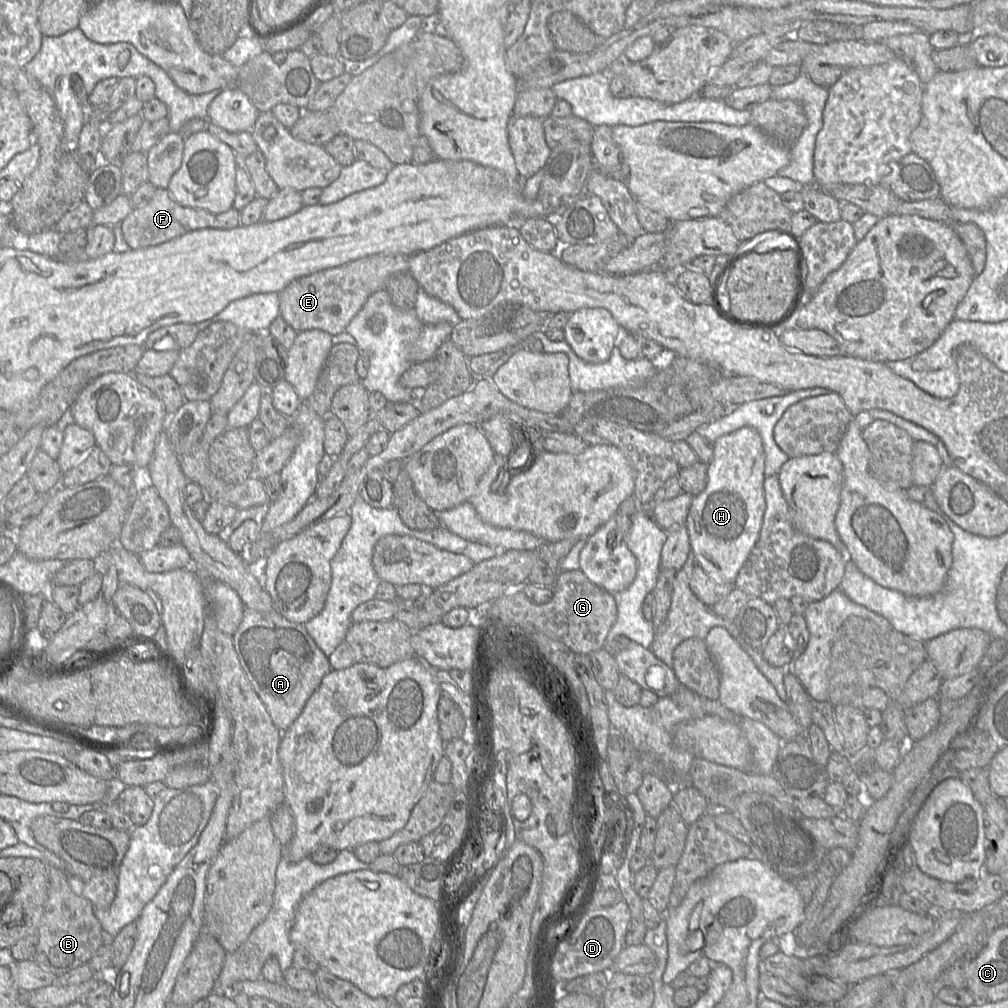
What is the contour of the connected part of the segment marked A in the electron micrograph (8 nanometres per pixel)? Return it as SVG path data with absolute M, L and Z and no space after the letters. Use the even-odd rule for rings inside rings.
M244 608L243 619L232 638L244 674L273 723L284 732L300 715L322 678L332 670L329 658L317 646L304 624L288 621L276 609L260 613Z

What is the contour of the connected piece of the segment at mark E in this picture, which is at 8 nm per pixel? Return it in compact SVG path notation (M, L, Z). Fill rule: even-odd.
M375 254L298 278L279 293L280 317L297 332L318 329L332 336L340 334L370 295L384 290L392 275L408 272L408 257Z

